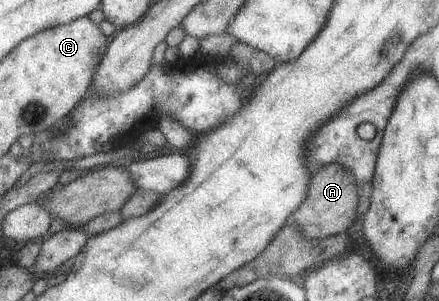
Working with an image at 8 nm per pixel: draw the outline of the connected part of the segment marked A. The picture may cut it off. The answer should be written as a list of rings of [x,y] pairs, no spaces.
[[[339,163],[325,165],[315,172],[314,179],[311,180],[310,196],[295,213],[291,214],[289,224],[299,225],[299,229],[311,239],[326,239],[345,233],[357,219],[359,197],[359,181],[351,173],[351,169]]]

